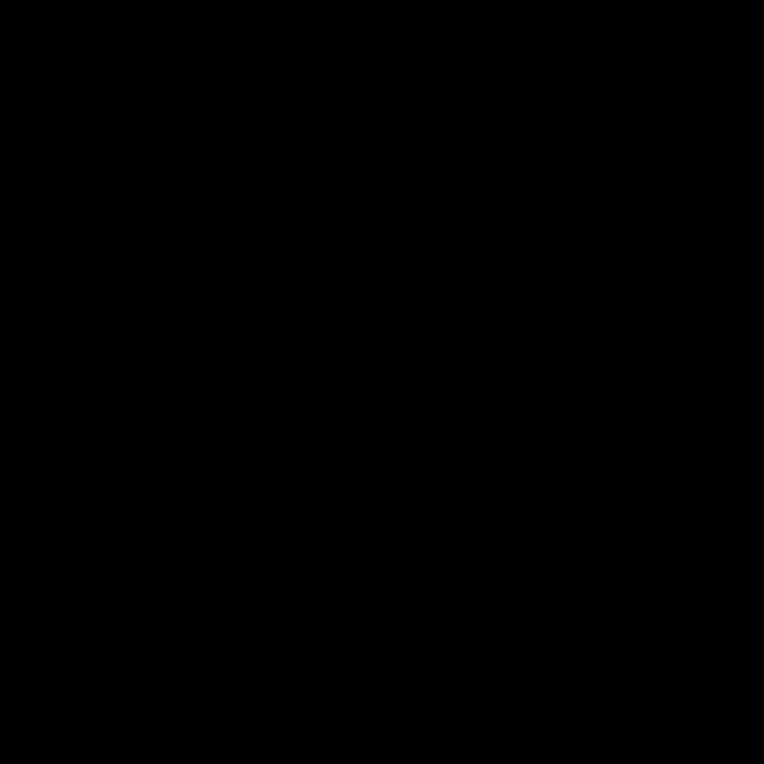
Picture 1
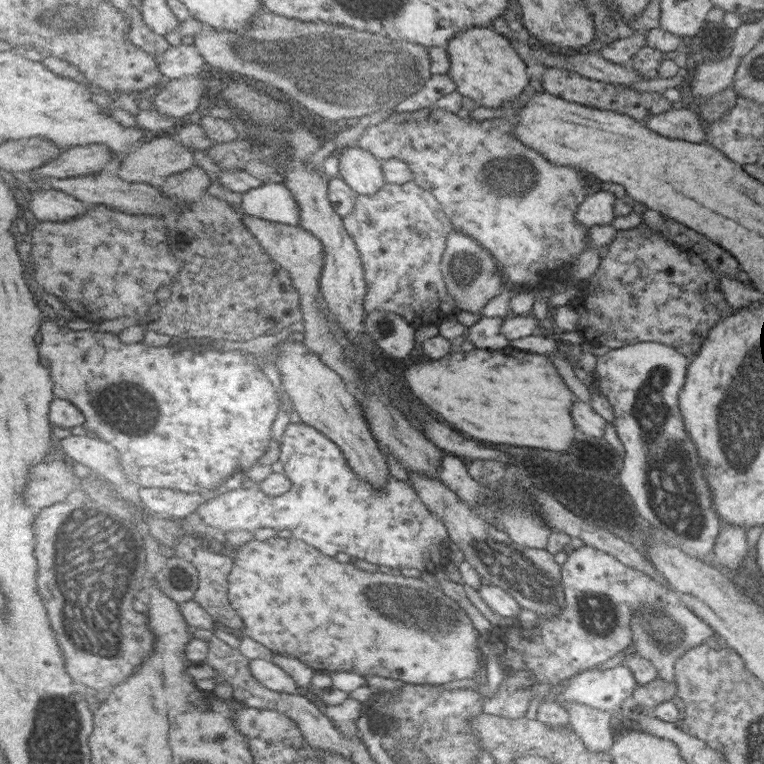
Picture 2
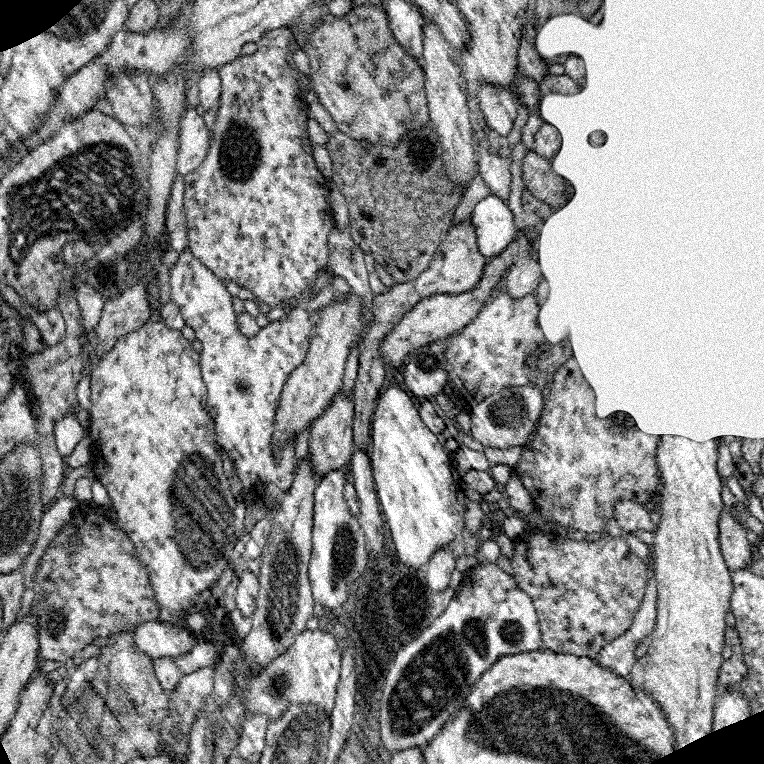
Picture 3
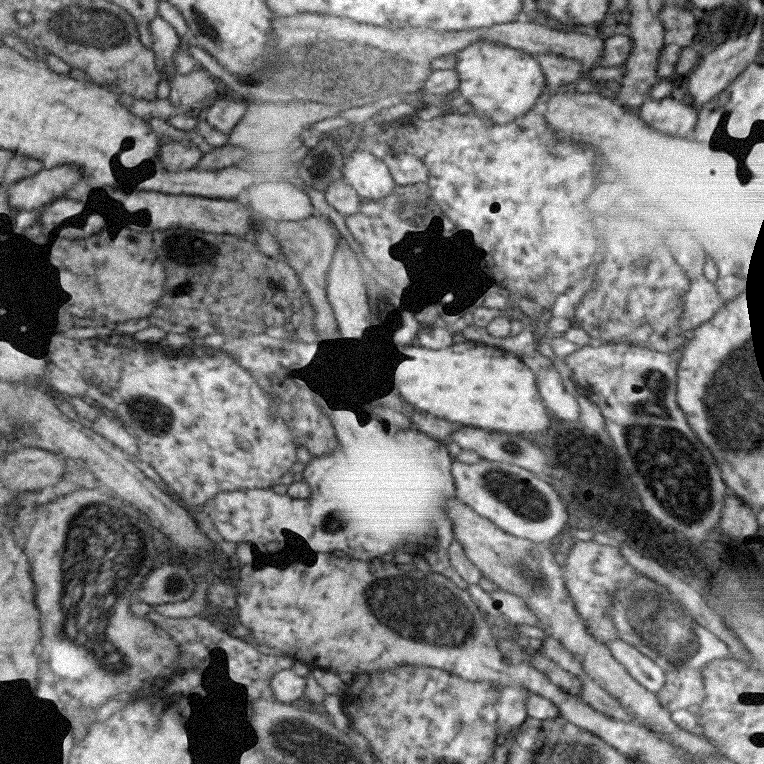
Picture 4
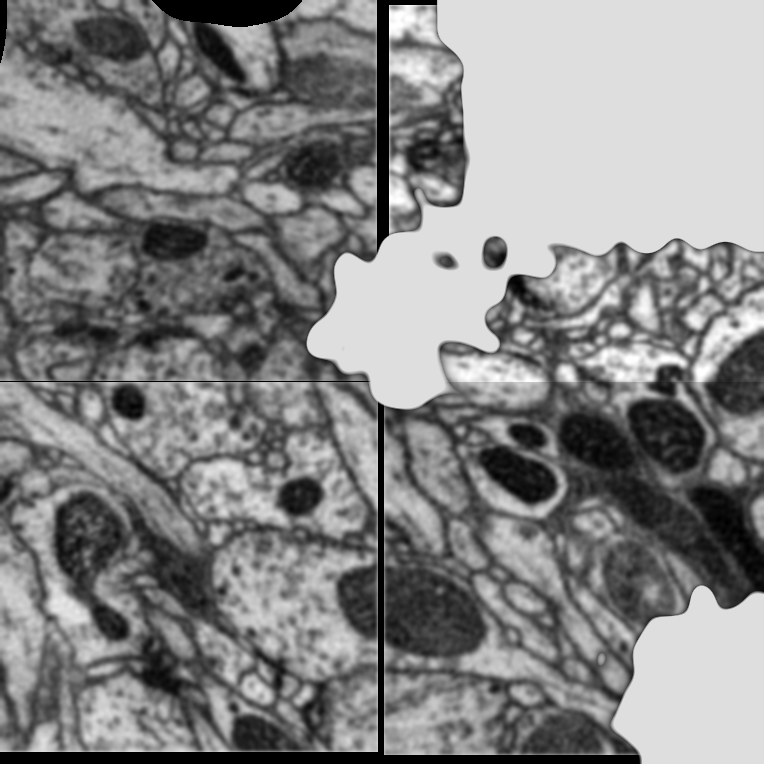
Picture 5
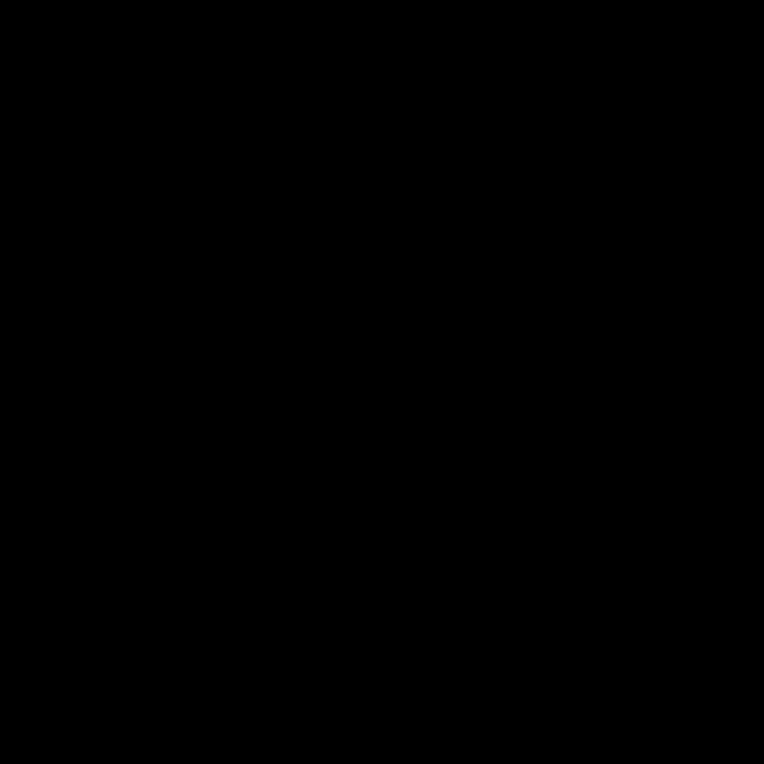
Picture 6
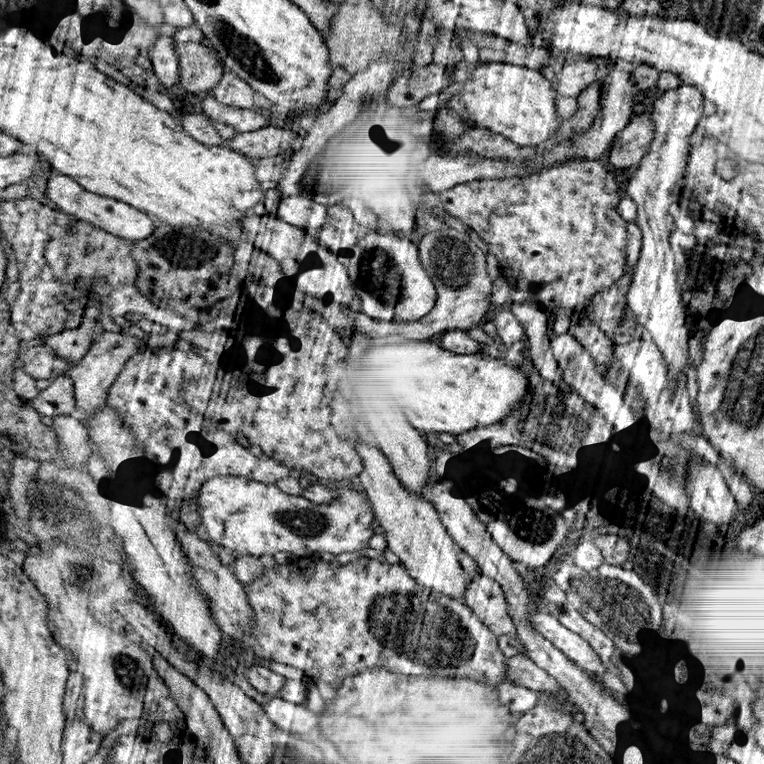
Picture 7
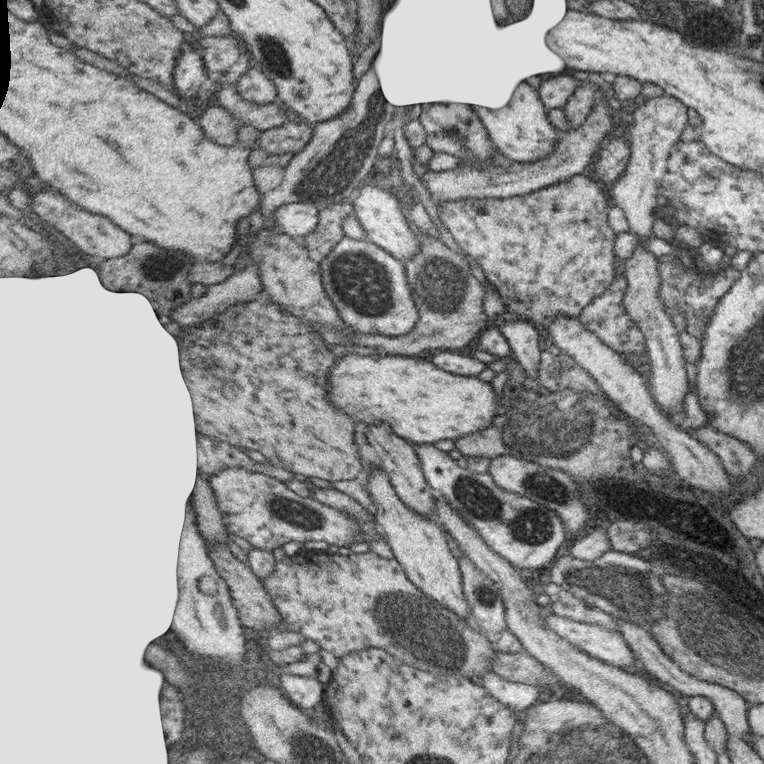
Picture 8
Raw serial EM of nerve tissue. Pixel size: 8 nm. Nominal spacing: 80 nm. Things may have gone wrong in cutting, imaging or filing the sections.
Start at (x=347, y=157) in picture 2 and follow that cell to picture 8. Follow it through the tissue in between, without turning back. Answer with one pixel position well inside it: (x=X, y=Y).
(x=381, y=215)

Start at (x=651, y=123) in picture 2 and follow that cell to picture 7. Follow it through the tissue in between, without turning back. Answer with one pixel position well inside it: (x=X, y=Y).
(x=631, y=148)

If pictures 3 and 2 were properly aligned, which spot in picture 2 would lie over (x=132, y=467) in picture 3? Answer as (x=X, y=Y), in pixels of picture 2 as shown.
(x=341, y=642)

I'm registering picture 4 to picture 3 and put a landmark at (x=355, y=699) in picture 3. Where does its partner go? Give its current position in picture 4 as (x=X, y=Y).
(x=650, y=554)

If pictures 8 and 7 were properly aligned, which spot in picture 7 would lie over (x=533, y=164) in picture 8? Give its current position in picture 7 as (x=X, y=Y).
(x=543, y=150)

